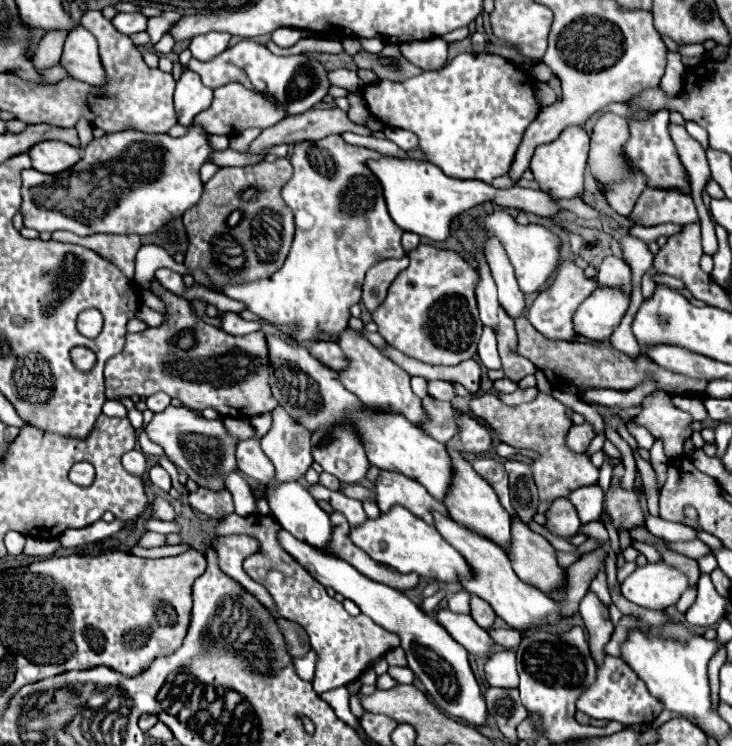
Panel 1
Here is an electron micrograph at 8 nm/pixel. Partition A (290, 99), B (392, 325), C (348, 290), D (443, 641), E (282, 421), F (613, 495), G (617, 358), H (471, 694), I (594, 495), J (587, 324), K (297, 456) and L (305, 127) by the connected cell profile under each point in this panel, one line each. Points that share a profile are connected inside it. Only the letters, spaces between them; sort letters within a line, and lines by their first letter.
A
B
C
D H
E K
F
G
I
J
L

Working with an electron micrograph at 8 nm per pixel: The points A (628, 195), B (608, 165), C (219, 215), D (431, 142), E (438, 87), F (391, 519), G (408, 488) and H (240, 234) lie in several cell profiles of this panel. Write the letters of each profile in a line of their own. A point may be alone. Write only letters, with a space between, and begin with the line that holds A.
A B
C H
D E
F
G

